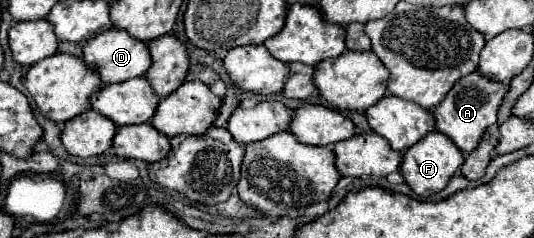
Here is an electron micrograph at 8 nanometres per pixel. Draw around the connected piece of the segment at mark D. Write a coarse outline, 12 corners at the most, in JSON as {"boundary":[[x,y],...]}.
{"boundary":[[112,28],[86,42],[104,84],[144,76],[148,44]]}

